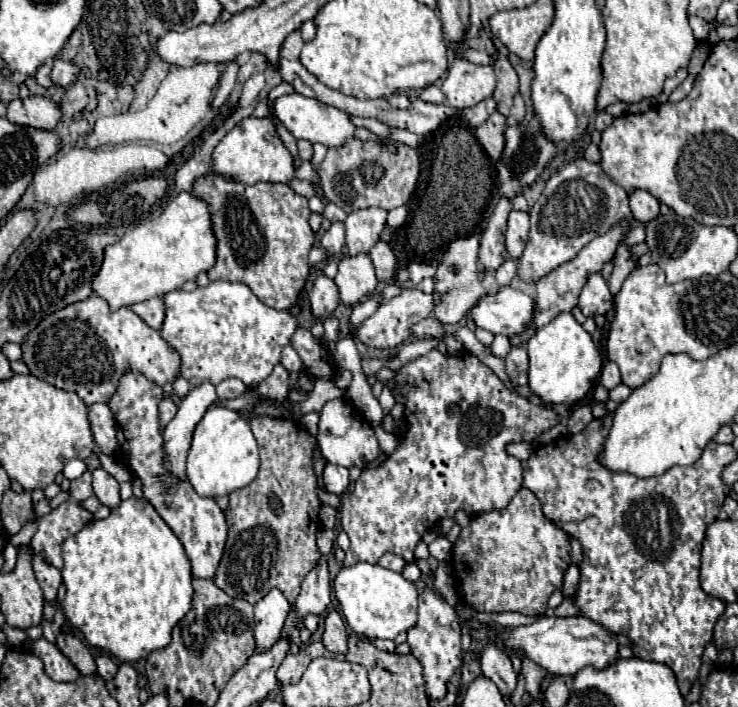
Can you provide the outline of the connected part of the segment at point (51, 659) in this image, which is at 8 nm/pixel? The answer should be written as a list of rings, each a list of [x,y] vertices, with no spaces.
[[[39,638],[33,642],[33,654],[39,656],[45,664],[45,672],[51,680],[73,682],[79,678],[79,670],[69,662],[69,658],[49,640]]]

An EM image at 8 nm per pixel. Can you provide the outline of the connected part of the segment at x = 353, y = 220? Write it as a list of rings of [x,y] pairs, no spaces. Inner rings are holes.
[[[363,208],[355,210],[345,220],[347,230],[347,248],[351,256],[369,252],[369,248],[379,242],[379,236],[385,228],[387,212],[383,208]]]

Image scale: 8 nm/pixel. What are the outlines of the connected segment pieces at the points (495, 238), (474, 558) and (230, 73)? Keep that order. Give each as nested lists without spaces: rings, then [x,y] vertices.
[[[499,200],[485,230],[481,236],[481,250],[479,250],[479,266],[485,272],[495,272],[507,258],[505,248],[505,228],[507,228],[507,216],[511,212],[509,200]]]
[[[521,488],[517,496],[503,510],[485,512],[471,518],[471,524],[461,530],[459,540],[453,546],[453,570],[457,574],[457,588],[473,608],[481,612],[519,612],[519,614],[545,614],[549,596],[561,588],[563,574],[571,564],[569,536],[551,520],[545,520],[539,500],[527,488]]]
[[[236,61],[229,62],[226,68],[221,75],[218,91],[211,103],[213,108],[220,108],[225,103],[236,83],[238,63]]]

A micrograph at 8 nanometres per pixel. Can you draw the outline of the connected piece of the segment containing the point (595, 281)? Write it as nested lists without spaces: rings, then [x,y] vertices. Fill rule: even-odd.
[[[599,272],[589,276],[587,284],[583,286],[583,290],[579,294],[577,306],[585,316],[599,316],[613,308],[613,296],[607,288],[607,282],[603,280],[603,276]]]

